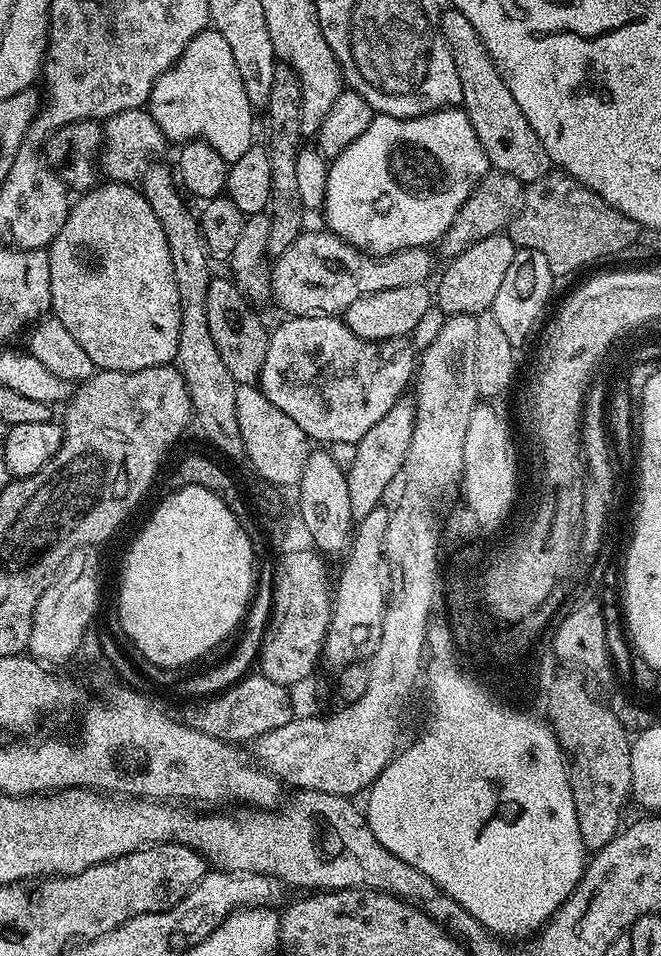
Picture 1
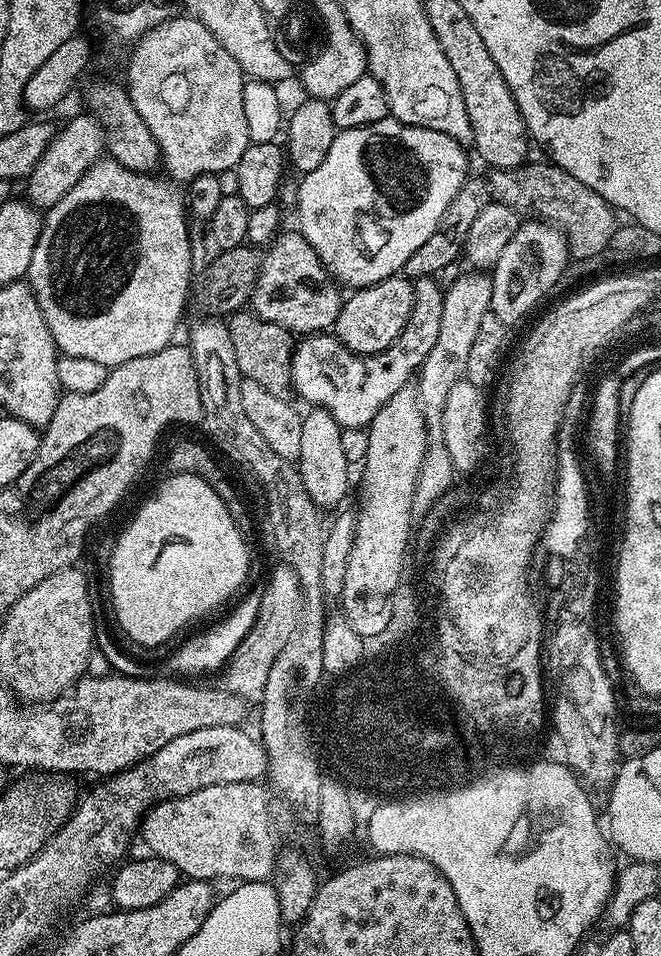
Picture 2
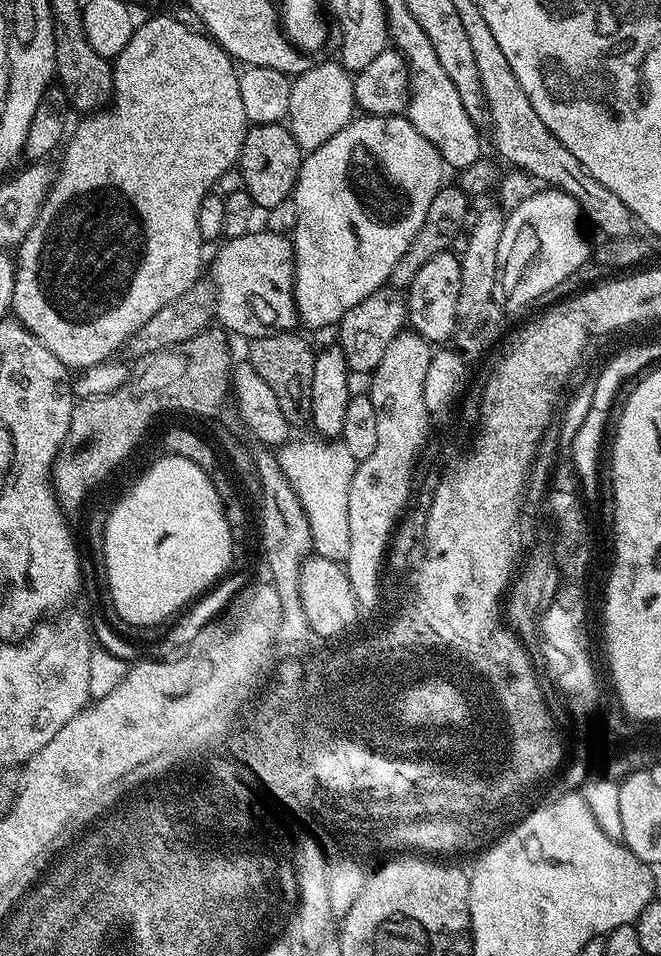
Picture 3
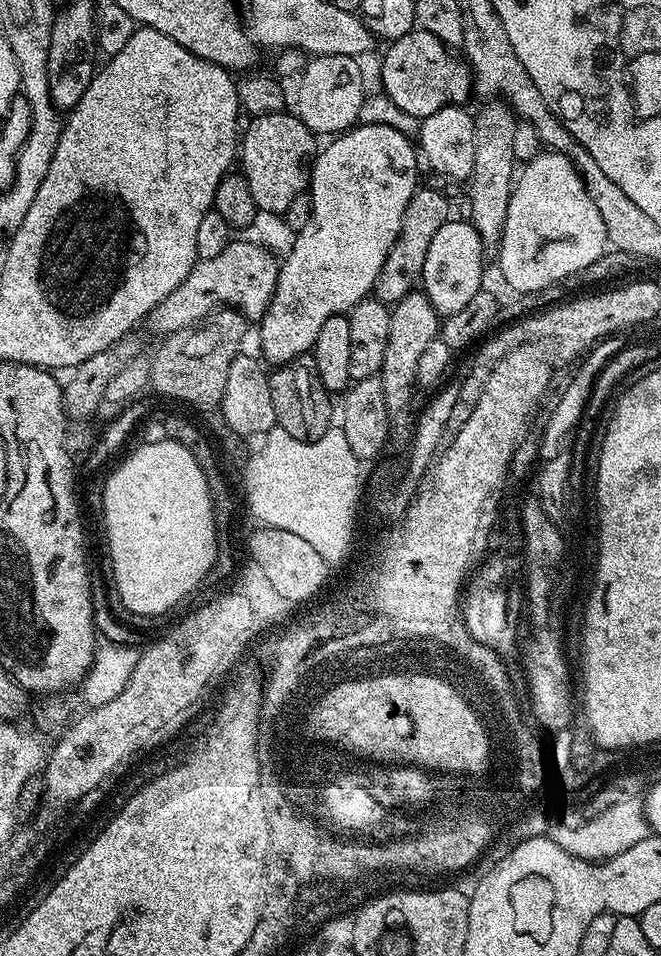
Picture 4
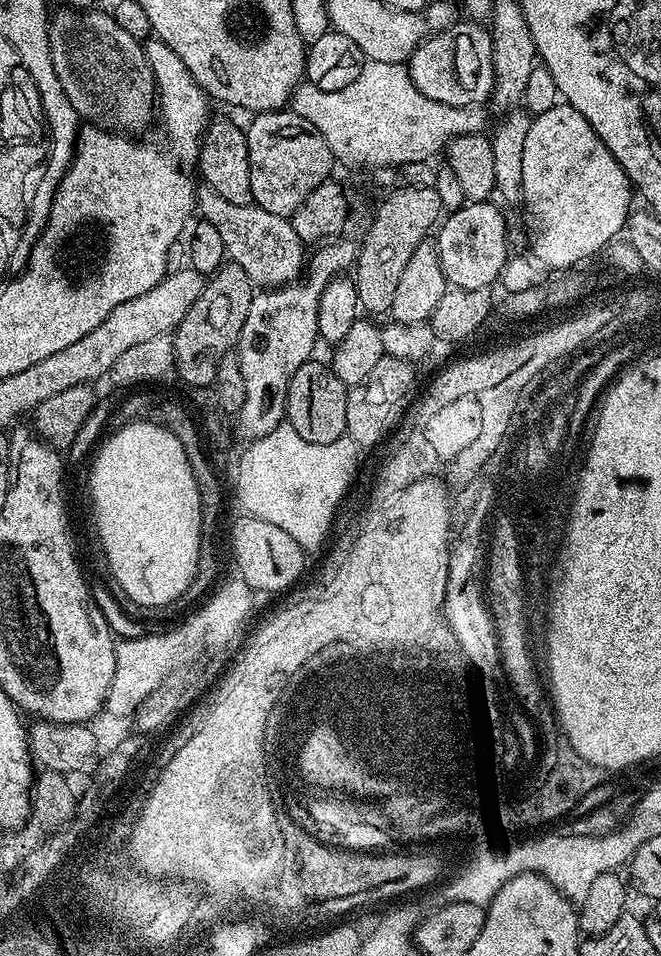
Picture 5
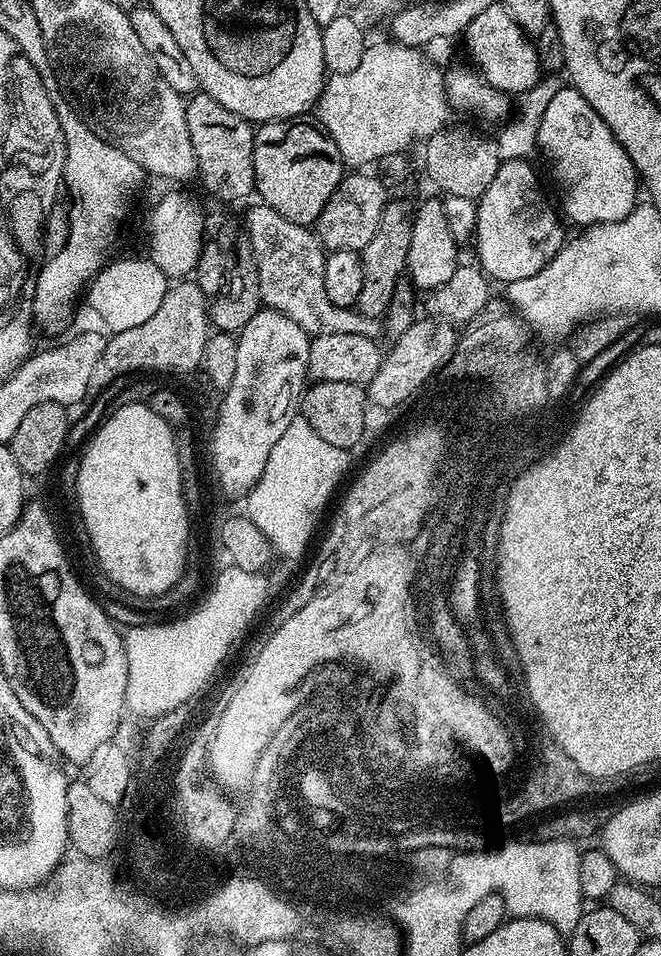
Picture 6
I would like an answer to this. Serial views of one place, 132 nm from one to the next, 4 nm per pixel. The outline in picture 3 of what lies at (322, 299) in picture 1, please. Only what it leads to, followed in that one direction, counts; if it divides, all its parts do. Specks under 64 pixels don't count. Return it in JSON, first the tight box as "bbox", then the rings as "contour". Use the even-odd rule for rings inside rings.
{"bbox":[210,230,298,342],"contour":[[[253,230],[233,240],[225,239],[220,246],[221,248],[216,252],[216,257],[212,260],[212,273],[210,273],[212,289],[216,291],[215,319],[221,320],[219,323],[233,337],[245,336],[245,341],[248,342],[254,341],[260,336],[269,336],[275,332],[295,329],[298,324],[296,303],[294,302],[296,259],[291,239],[283,232]]]}

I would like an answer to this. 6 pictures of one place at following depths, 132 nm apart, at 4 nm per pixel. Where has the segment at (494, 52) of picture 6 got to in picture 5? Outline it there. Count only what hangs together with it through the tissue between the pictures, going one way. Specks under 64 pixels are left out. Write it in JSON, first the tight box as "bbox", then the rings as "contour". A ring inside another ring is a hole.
{"bbox":[406,22,496,107],"contour":[[[480,22],[451,24],[445,32],[436,32],[420,41],[406,67],[414,86],[434,102],[456,107],[483,105],[496,86],[491,31]]]}

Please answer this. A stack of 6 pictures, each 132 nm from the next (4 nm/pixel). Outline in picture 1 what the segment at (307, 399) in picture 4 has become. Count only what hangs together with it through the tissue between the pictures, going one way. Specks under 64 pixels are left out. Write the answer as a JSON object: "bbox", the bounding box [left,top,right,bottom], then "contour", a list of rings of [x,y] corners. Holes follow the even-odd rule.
{"bbox":[206,275,270,384],"contour":[[[213,275],[210,290],[206,290],[206,323],[210,326],[210,338],[214,338],[222,363],[226,370],[230,370],[230,378],[234,378],[237,384],[256,384],[260,379],[262,362],[266,362],[270,332],[252,313],[255,312],[253,305],[240,293],[235,282],[225,276]]]}

